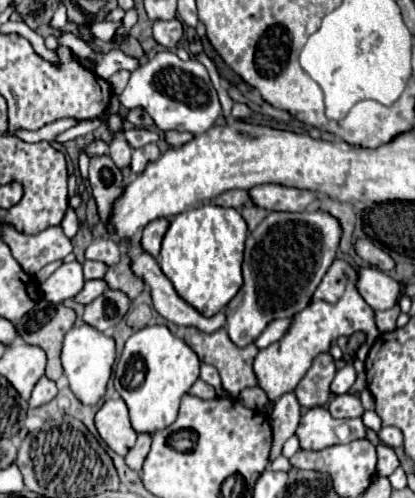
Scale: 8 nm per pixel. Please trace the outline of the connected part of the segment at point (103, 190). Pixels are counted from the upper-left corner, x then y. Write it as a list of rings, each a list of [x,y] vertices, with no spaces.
[[[107,154],[89,158],[89,184],[93,188],[101,220],[107,222],[115,198],[123,190],[121,170],[113,164],[113,160]]]

